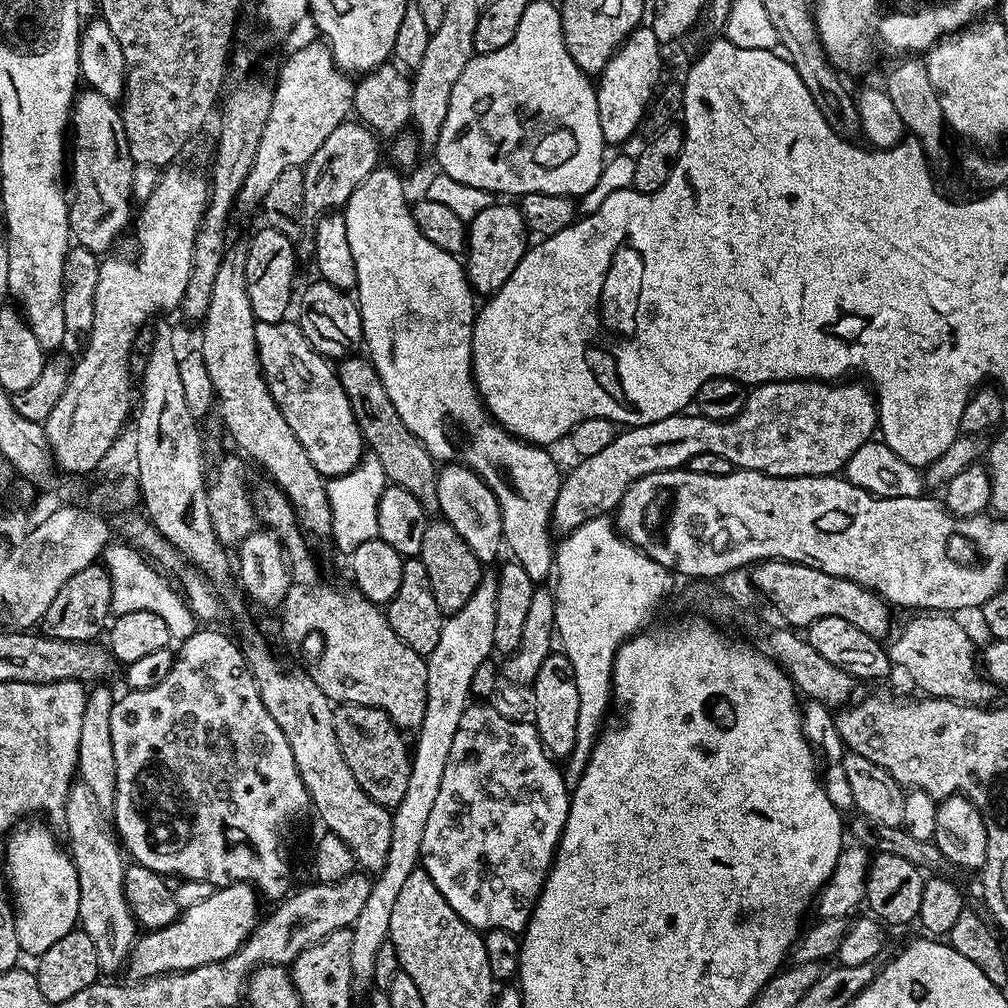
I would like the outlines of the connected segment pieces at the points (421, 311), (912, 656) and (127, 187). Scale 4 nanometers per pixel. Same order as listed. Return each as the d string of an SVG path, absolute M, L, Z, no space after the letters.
M377 166L375 170L365 178L362 183L350 194L348 203L344 205L342 211L346 218L346 234L350 237L350 251L354 253L354 266L356 267L356 287L354 289L355 299L360 305L360 317L362 318L362 330L364 331L363 343L368 344L367 355L370 357L372 365L376 367L376 373L382 378L382 386L386 386L386 394L390 394L390 402L394 402L394 410L398 410L398 418L406 422L406 430L410 430L422 443L425 450L430 453L432 459L437 462L455 462L464 464L471 472L476 472L490 486L494 498L500 507L500 517L502 518L502 540L512 551L511 559L530 574L534 582L544 582L548 576L551 577L554 572L554 546L548 538L550 525L552 523L552 510L554 502L558 498L558 490L562 479L562 472L556 469L556 464L552 461L552 456L547 447L537 446L522 440L516 439L510 435L504 428L500 427L495 420L488 414L483 400L480 399L480 392L476 389L476 381L472 378L472 327L476 321L478 311L477 301L474 299L472 285L468 283L466 268L463 263L460 264L455 255L442 246L430 242L426 234L418 230L418 222L414 222L410 200L404 197L404 184L400 181L401 173L393 167L384 168Z
M916 614L913 616L916 617L914 617L913 620L910 621L909 624L897 634L896 637L894 637L895 635L891 637L891 640L893 639L892 645L890 643L887 645L886 651L888 654L888 659L892 661L893 665L895 665L897 669L901 668L901 670L904 671L905 674L908 675L909 678L912 679L922 691L924 691L921 693L927 694L929 697L940 697L946 700L961 701L970 705L983 705L985 702L991 701L988 699L991 698L992 691L994 691L993 685L989 683L987 679L981 678L981 680L979 680L979 678L972 673L972 644L970 641L968 641L967 630L964 629L958 621L956 621L959 619L952 614Z
M84 90L77 95L72 109L70 121L71 131L76 131L76 137L71 137L70 144L70 199L68 202L68 226L75 243L81 248L97 254L108 254L113 251L112 243L129 228L134 220L134 199L132 197L132 155L126 142L124 117L121 109L113 101L107 100L102 94Z

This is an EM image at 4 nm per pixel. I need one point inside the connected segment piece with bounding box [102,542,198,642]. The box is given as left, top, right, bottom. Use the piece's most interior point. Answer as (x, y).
(136, 584)

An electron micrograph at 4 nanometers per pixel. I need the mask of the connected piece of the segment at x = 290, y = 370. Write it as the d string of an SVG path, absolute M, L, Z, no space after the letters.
M285 318L278 322L257 323L256 349L260 373L264 375L278 410L302 444L306 457L321 476L341 476L354 470L365 459L364 436L354 418L346 390L342 390L337 369L316 353L312 343L302 334L299 323L292 321L291 324L290 321Z

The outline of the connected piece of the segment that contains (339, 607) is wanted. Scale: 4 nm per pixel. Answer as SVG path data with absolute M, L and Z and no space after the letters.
M265 482L252 494L253 511L257 521L267 526L281 542L285 557L289 562L290 581L286 598L280 607L282 634L290 644L298 644L310 634L318 634L322 638L322 654L317 660L314 670L311 669L312 680L333 704L354 704L380 708L392 719L393 724L401 731L417 731L425 717L426 670L427 659L406 646L394 633L387 615L375 604L372 604L355 587L338 588L320 580L318 570L310 556L305 533L298 524L296 514L281 488Z

